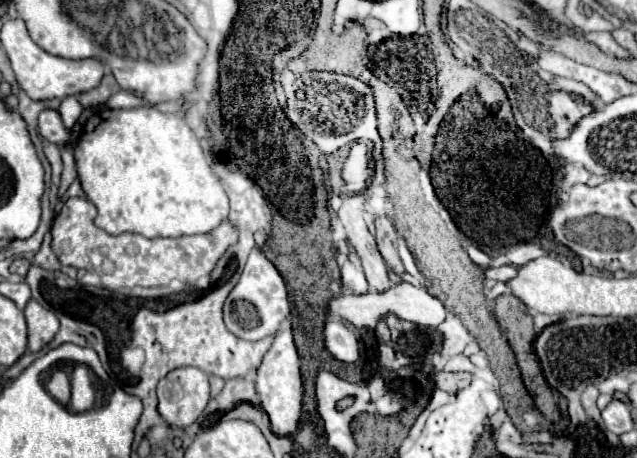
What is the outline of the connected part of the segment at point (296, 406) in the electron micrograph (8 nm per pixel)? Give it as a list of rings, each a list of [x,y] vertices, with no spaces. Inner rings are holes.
[[[282,331],[276,335],[272,347],[264,355],[264,359],[256,371],[256,393],[260,397],[258,407],[268,413],[272,431],[280,437],[286,437],[286,435],[292,435],[298,431],[304,394],[300,367],[301,359],[294,339],[292,339],[292,331]]]

